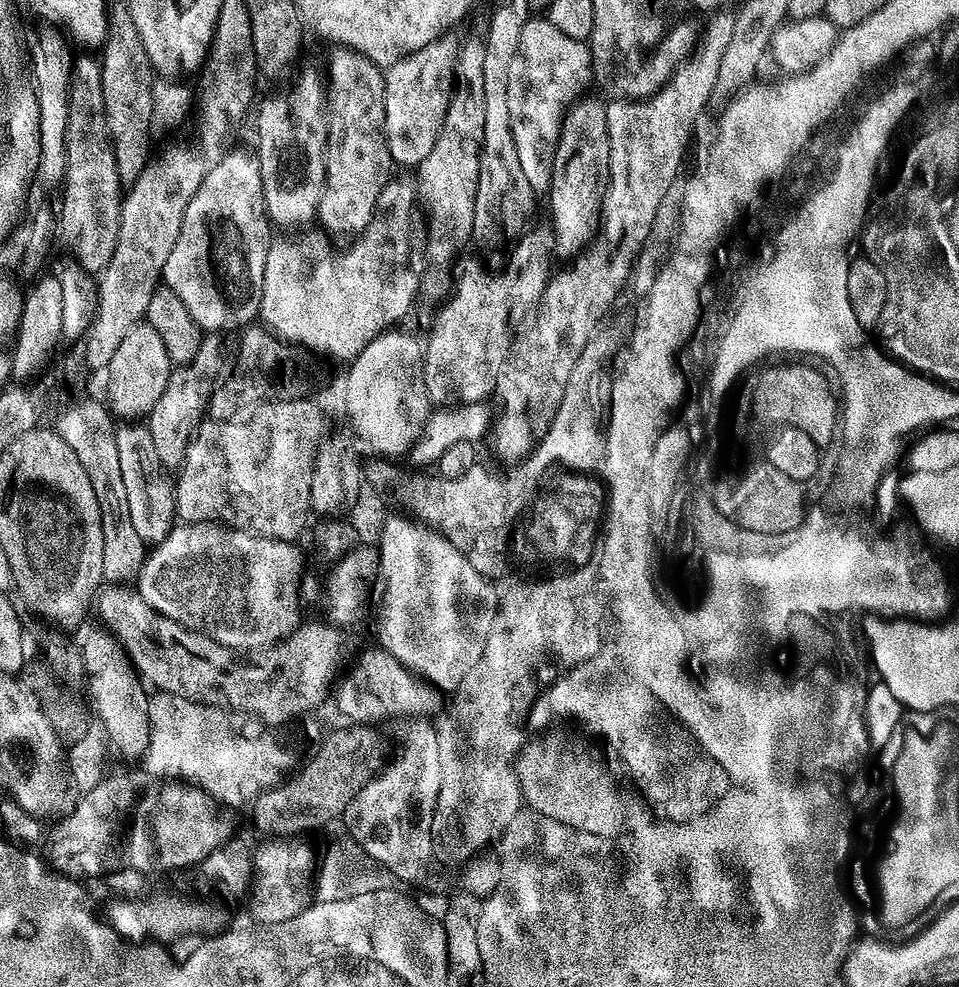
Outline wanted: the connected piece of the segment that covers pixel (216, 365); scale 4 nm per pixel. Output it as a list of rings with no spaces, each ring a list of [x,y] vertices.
[[[212,334],[201,339],[200,349],[192,361],[179,365],[173,371],[172,377],[166,382],[166,390],[162,390],[162,398],[154,402],[154,410],[146,417],[146,427],[150,438],[154,440],[154,450],[165,469],[176,470],[183,465],[188,456],[188,443],[205,419],[212,392],[225,375],[224,356],[216,340],[219,339]]]

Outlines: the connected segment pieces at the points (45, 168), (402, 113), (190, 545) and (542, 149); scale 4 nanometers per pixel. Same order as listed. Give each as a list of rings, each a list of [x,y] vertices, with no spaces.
[[[44,23],[38,30],[38,55],[30,66],[32,85],[36,89],[39,106],[39,164],[33,183],[29,188],[27,205],[35,208],[43,201],[51,199],[58,190],[65,171],[65,132],[69,121],[69,86],[72,84],[72,46],[57,24]]]
[[[452,34],[442,35],[434,42],[421,44],[418,50],[394,62],[384,72],[384,133],[392,159],[397,165],[420,165],[426,154],[430,154],[434,142],[438,142],[438,130],[442,130],[452,97],[456,56],[460,53],[461,45],[461,41],[456,41]]]
[[[180,522],[173,527],[171,534],[164,539],[164,541],[158,545],[155,545],[147,553],[146,559],[144,561],[144,568],[140,571],[140,578],[138,581],[138,593],[140,596],[152,607],[155,611],[160,612],[165,615],[166,618],[173,619],[174,622],[180,623],[183,627],[191,628],[196,632],[201,632],[202,635],[208,635],[210,639],[217,640],[224,647],[228,647],[235,650],[248,650],[244,648],[258,648],[258,650],[265,650],[271,648],[271,646],[280,643],[287,639],[289,635],[302,623],[302,617],[300,617],[300,575],[304,572],[304,560],[300,557],[300,552],[296,549],[297,545],[291,540],[275,540],[274,538],[266,538],[265,536],[255,536],[253,532],[240,532],[236,528],[229,528],[219,522],[205,522],[202,524],[190,524],[187,522]]]
[[[530,18],[525,22],[518,38],[518,48],[508,66],[506,102],[510,109],[510,130],[514,134],[514,147],[518,150],[518,163],[522,166],[526,182],[530,182],[533,193],[544,194],[551,188],[552,163],[560,141],[560,131],[564,126],[565,113],[593,84],[591,50],[585,41],[562,34],[562,30],[558,30],[558,26],[554,26],[546,18]]]

